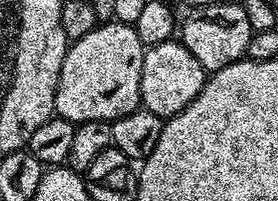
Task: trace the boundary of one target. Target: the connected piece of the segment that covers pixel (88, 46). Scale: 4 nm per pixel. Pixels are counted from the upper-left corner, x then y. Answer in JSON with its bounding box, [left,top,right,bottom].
[55,22,145,122]

